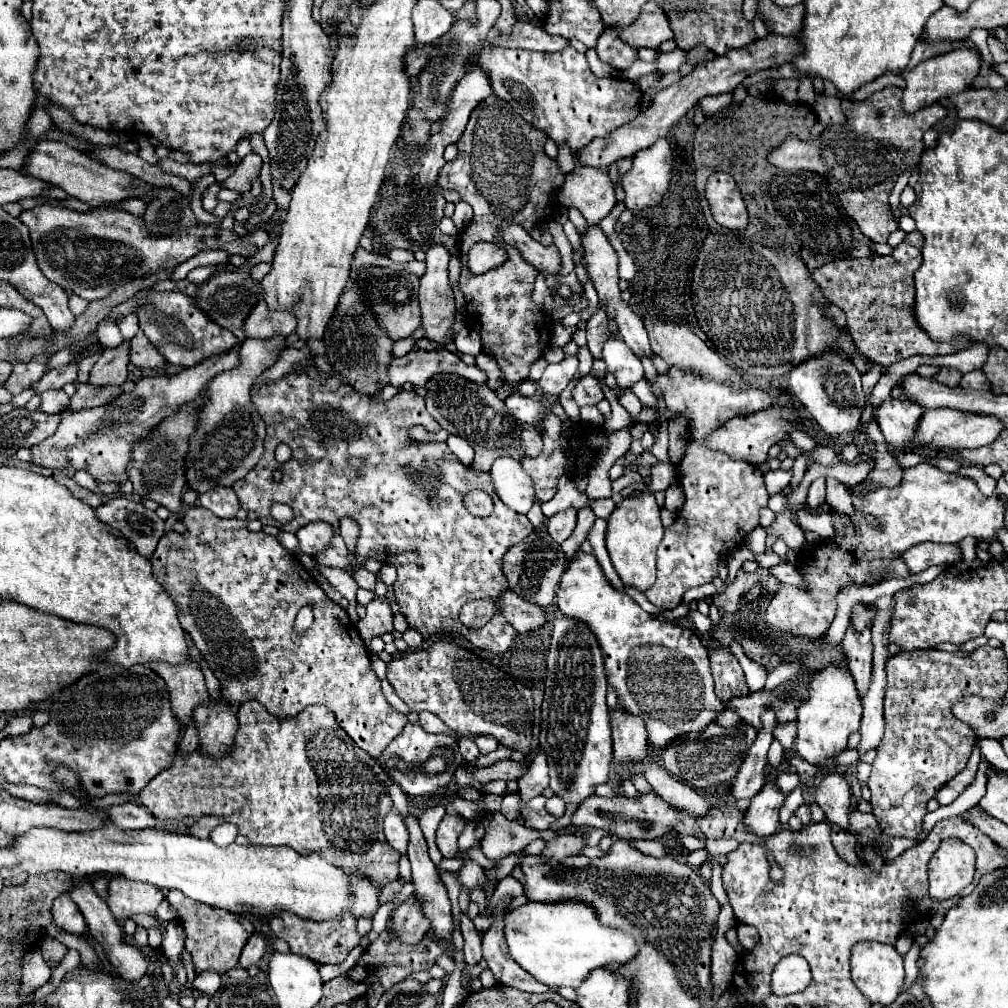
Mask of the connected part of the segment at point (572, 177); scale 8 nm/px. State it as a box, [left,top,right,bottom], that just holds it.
[560,169,616,225]

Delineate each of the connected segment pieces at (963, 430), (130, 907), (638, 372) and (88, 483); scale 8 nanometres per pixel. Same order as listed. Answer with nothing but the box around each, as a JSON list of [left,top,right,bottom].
[[912,409,1004,449],[108,875,164,921],[602,339,644,387],[73,470,102,495]]

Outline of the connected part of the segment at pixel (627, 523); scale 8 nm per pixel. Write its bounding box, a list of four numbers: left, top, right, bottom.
[606,491,664,593]

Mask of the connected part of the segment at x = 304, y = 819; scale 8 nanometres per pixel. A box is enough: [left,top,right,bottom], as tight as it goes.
[138,701,400,885]

